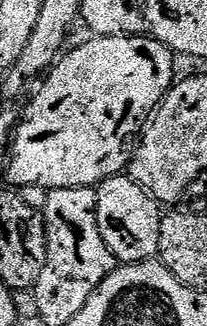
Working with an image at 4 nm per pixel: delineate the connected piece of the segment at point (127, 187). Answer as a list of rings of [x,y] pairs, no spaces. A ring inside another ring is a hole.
[[[121,173],[100,182],[97,191],[97,224],[100,226],[100,234],[108,245],[109,252],[123,264],[152,261],[160,253],[164,242],[163,214],[159,211],[161,206],[150,189],[140,186],[126,173]]]

